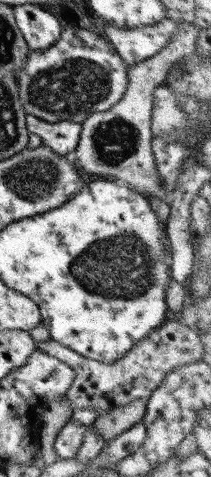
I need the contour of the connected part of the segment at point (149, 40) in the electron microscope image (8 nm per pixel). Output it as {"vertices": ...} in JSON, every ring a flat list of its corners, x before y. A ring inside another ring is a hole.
{"vertices":[[162,18,152,25,140,25,128,29,104,23,104,31,117,51,118,57,129,66,158,53,177,32,177,25,169,18]]}

